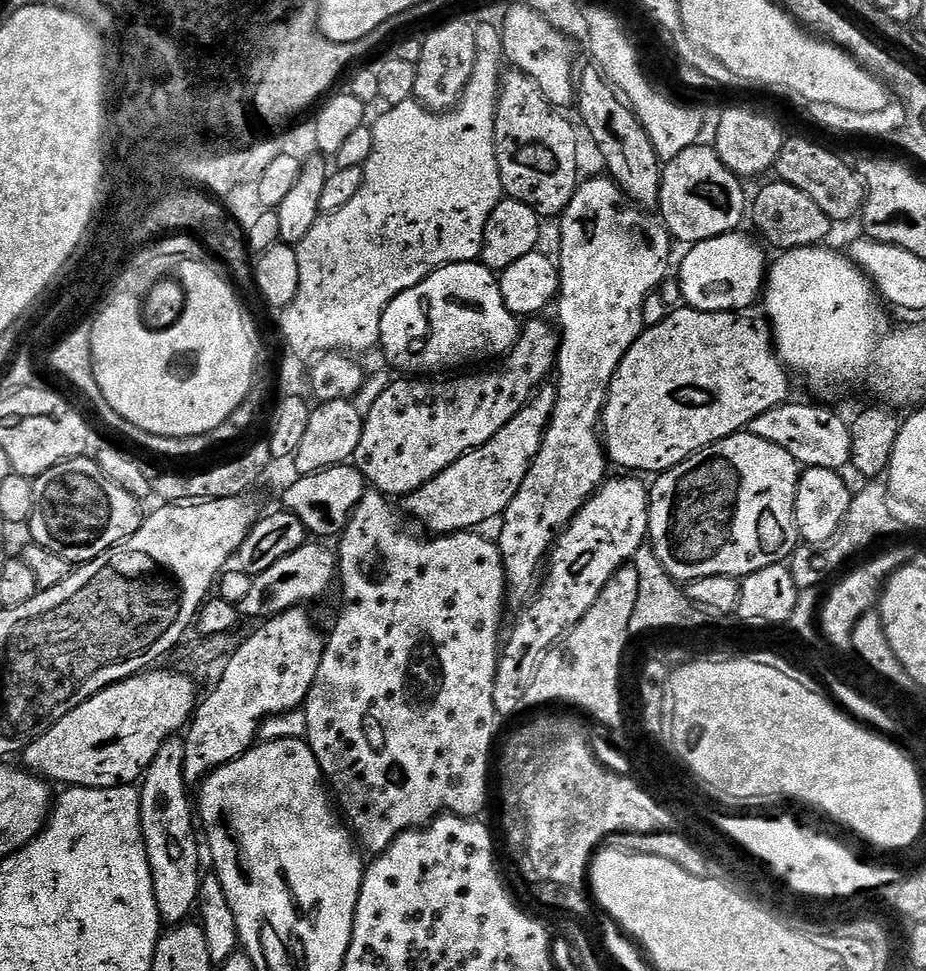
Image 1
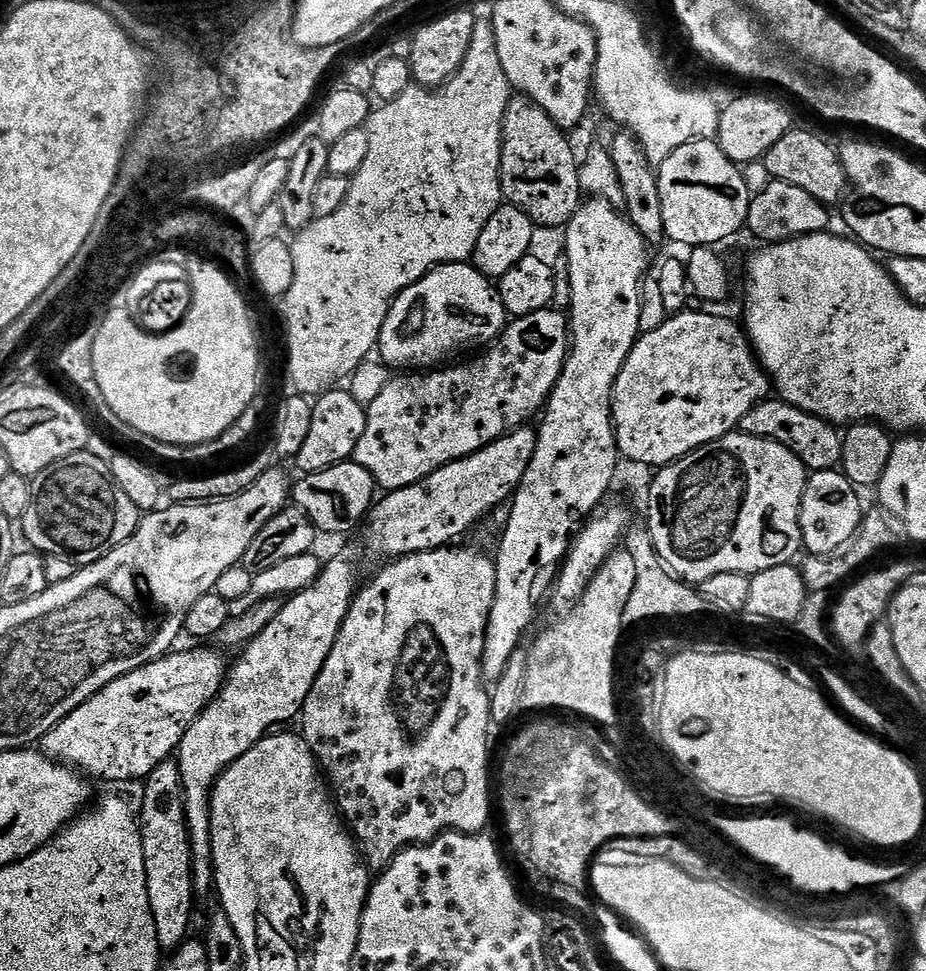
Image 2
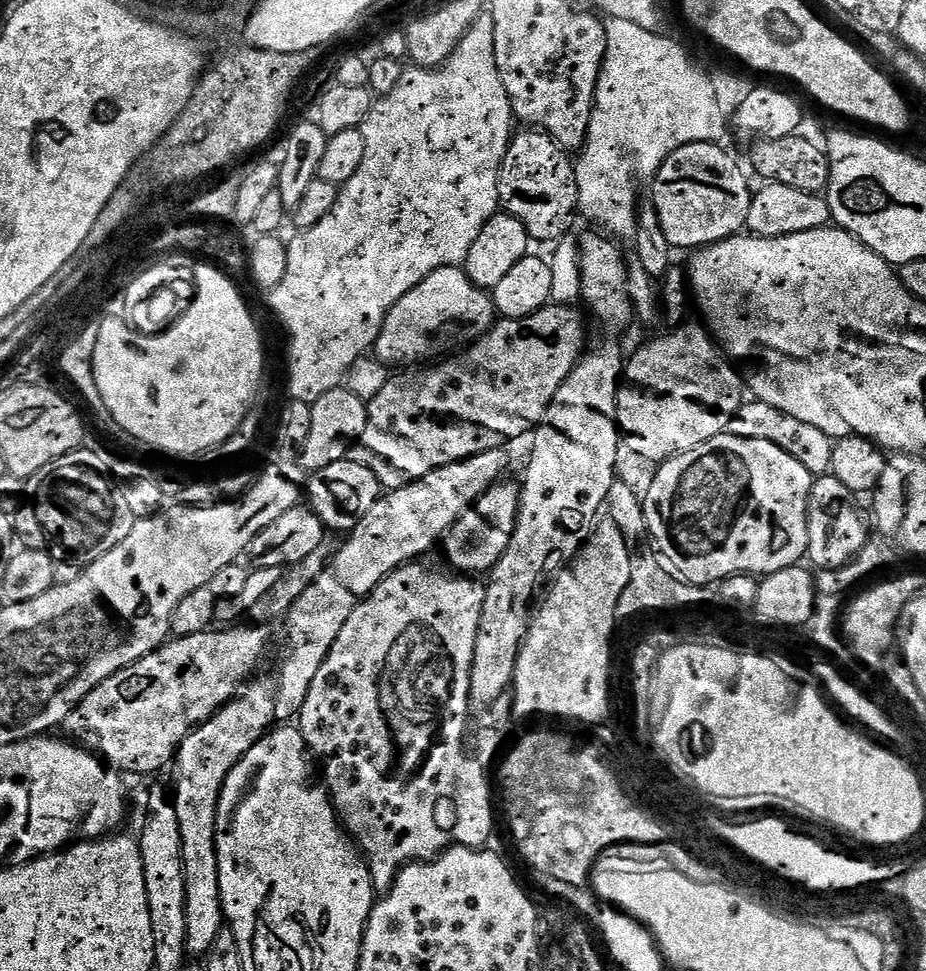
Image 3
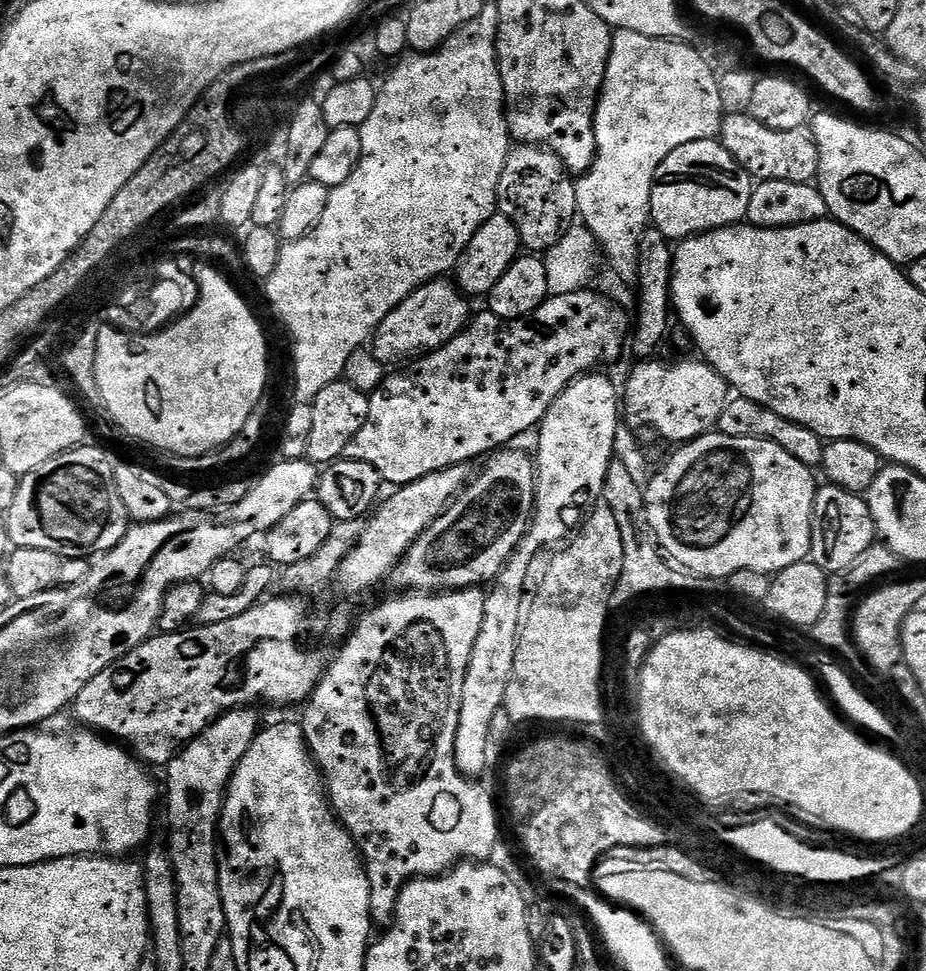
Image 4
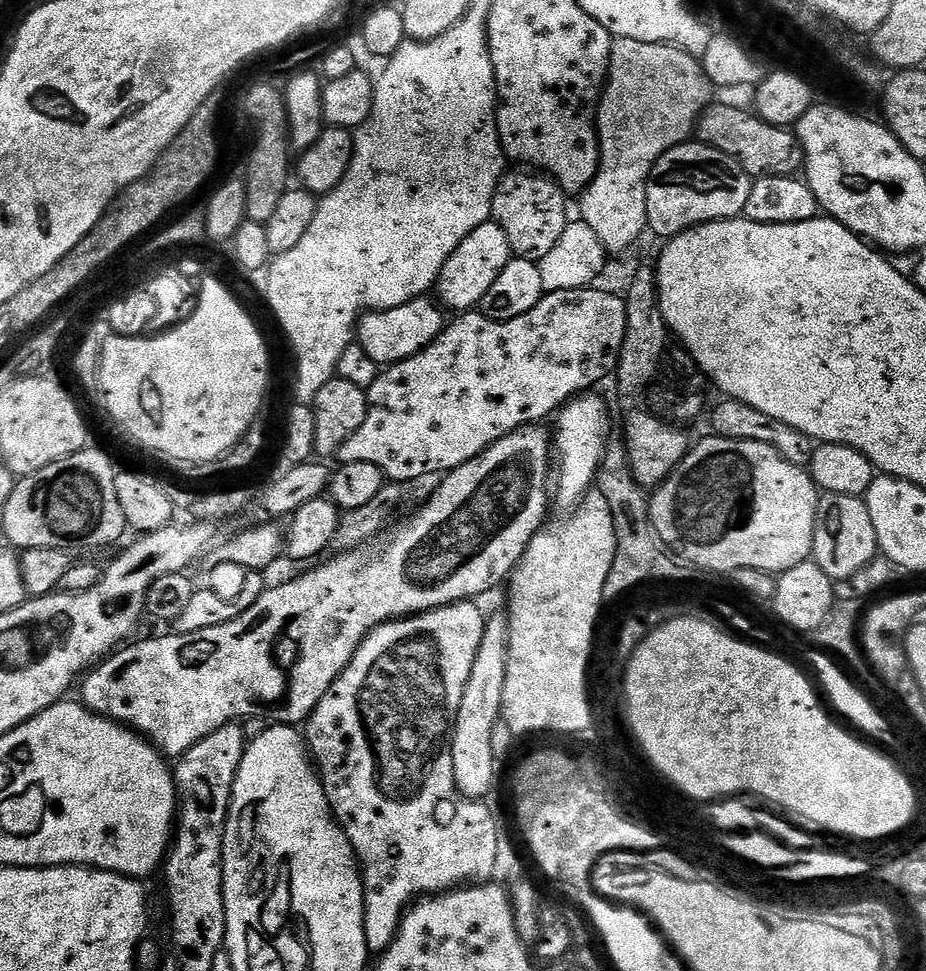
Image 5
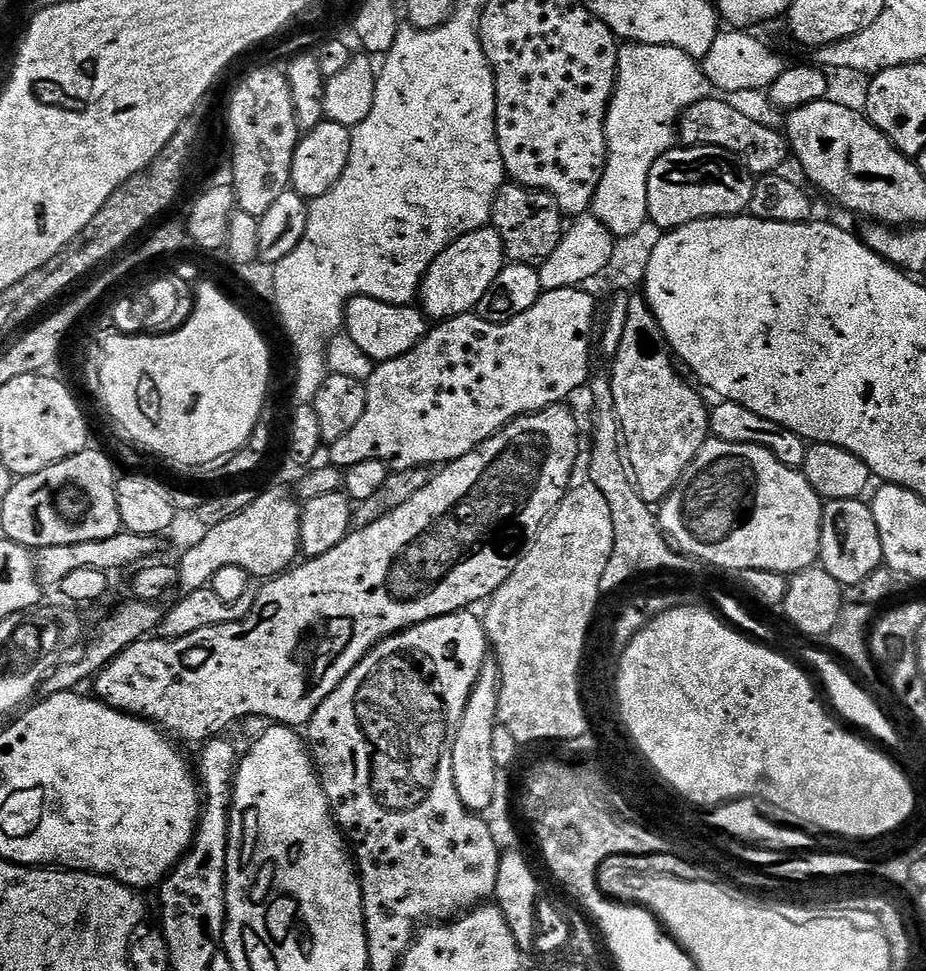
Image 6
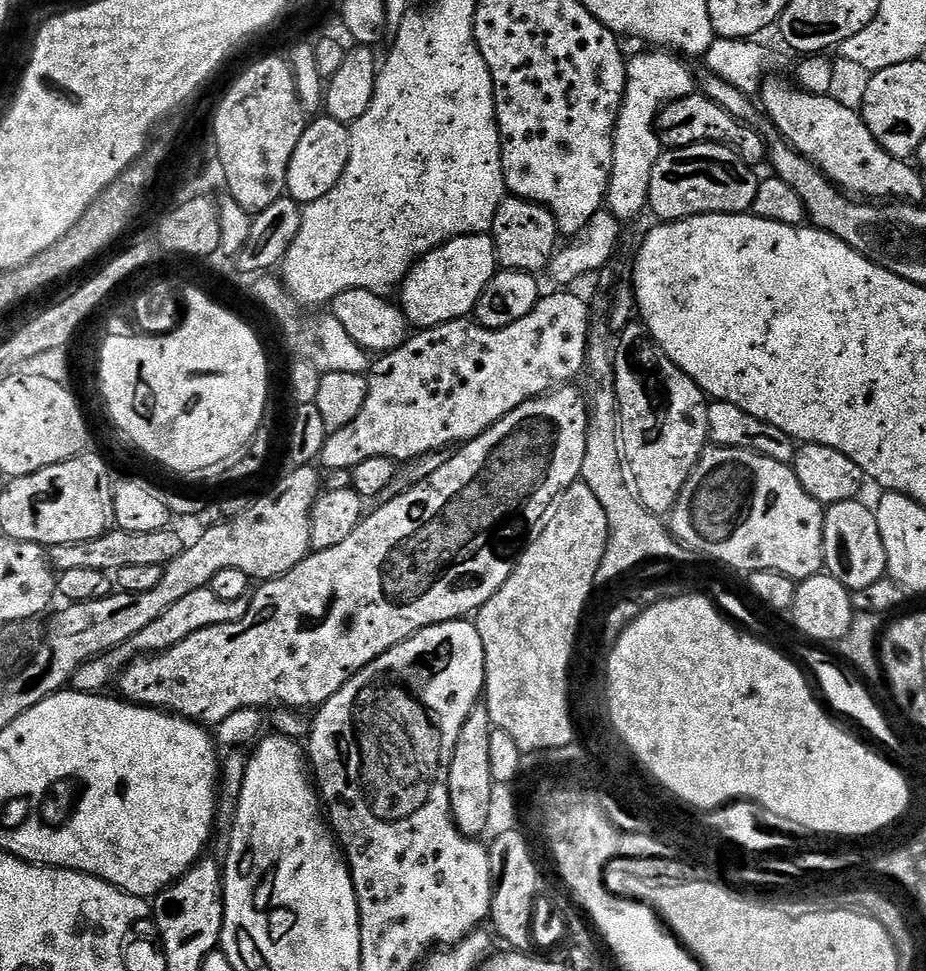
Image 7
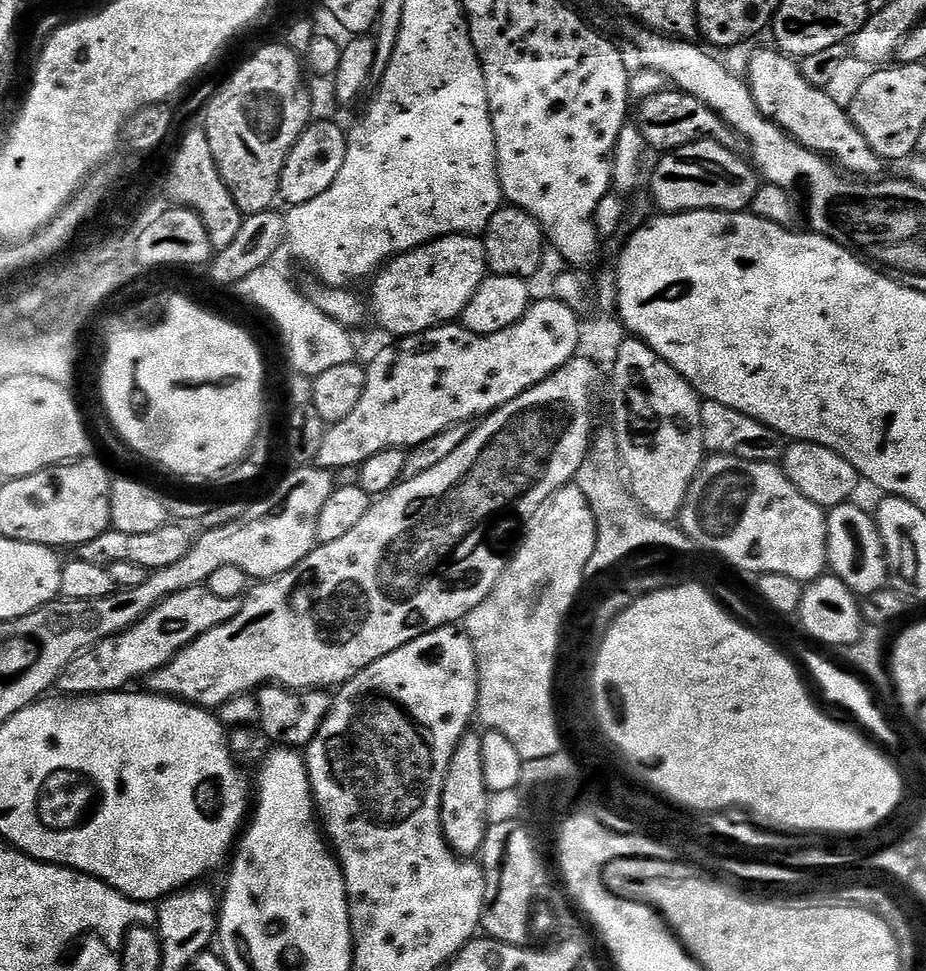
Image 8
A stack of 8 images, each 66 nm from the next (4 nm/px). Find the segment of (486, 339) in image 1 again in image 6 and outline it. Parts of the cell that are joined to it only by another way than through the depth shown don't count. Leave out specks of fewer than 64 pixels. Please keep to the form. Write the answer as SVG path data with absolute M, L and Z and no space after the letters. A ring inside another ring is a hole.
M359 296L348 301L344 310L344 328L350 339L373 362L393 360L418 346L428 332L430 321L419 307L407 304L383 304L374 298Z

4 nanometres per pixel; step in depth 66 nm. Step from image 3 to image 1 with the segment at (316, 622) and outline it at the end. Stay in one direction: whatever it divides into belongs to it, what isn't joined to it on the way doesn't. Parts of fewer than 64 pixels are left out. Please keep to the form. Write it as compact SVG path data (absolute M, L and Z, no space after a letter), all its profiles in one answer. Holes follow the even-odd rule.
M555 383L540 385L536 395L529 400L490 442L465 452L446 470L439 472L430 482L418 490L408 493L408 512L420 524L429 528L429 533L437 536L450 536L453 532L470 532L479 529L479 524L487 520L503 517L505 510L514 502L514 494L522 486L522 478L530 470L542 438L548 429L548 419L552 416L556 401ZM301 606L299 608L291 608L285 612L279 612L277 616L269 616L263 621L264 624L261 628L256 628L248 637L241 639L236 645L234 654L227 657L224 669L220 672L220 681L212 688L212 693L208 697L201 699L197 703L196 711L187 725L186 733L183 737L184 749L186 750L186 762L184 763L184 779L188 781L189 785L196 786L203 781L204 777L208 773L213 772L215 768L220 768L224 764L228 764L232 760L236 760L241 756L242 753L248 751L249 748L253 747L257 743L260 734L260 725L268 719L269 716L280 716L283 712L295 712L297 709L303 705L305 698L310 694L310 686L314 686L314 678L318 678L318 666L322 666L322 654L324 653L324 646L326 643L325 633L319 632L316 629L316 624L314 621L308 617L309 609L307 607Z

